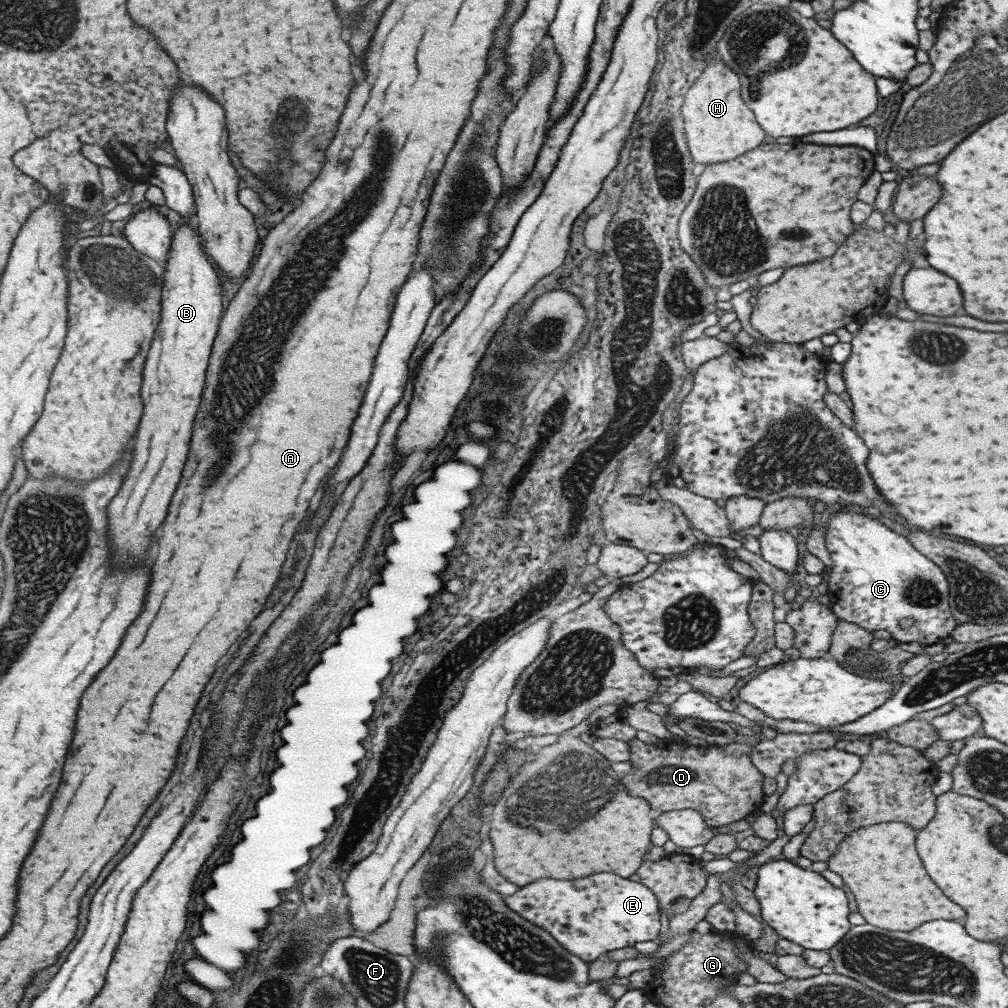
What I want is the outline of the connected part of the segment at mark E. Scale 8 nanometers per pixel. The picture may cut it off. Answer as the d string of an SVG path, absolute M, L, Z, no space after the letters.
M591 874L577 880L553 880L539 878L521 886L513 894L505 896L507 908L511 908L524 920L548 932L569 954L590 963L610 950L632 946L634 942L654 940L659 936L659 910L655 895L640 882L619 878L617 874Z

